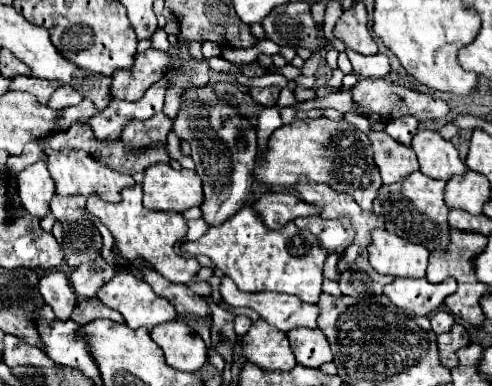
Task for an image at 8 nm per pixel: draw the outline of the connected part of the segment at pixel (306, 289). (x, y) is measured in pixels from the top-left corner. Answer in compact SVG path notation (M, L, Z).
M244 206L236 218L208 228L196 242L182 242L182 250L190 256L208 256L212 264L230 276L244 292L286 292L310 304L316 304L322 294L322 268L328 252L320 246L316 236L308 230L298 230L292 222L272 232L250 206Z

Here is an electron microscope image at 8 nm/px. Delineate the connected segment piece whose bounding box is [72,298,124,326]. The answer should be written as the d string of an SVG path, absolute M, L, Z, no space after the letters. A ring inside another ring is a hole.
M84 298L76 304L74 312L72 312L72 320L76 324L88 324L92 320L98 320L98 318L110 318L110 320L116 320L116 322L124 322L124 318L120 318L120 314L108 306L104 306L98 298Z

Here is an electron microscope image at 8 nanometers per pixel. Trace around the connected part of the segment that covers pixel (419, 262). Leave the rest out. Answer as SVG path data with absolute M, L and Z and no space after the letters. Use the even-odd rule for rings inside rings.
M388 230L372 232L372 246L368 248L370 264L380 272L394 278L424 278L430 252L412 244Z

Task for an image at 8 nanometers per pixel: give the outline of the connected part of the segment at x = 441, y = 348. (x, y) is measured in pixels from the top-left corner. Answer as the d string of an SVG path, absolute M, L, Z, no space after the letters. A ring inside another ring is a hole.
M454 324L452 330L448 330L446 334L438 336L438 354L440 354L440 362L446 368L456 366L456 350L470 344L468 332L462 324Z

